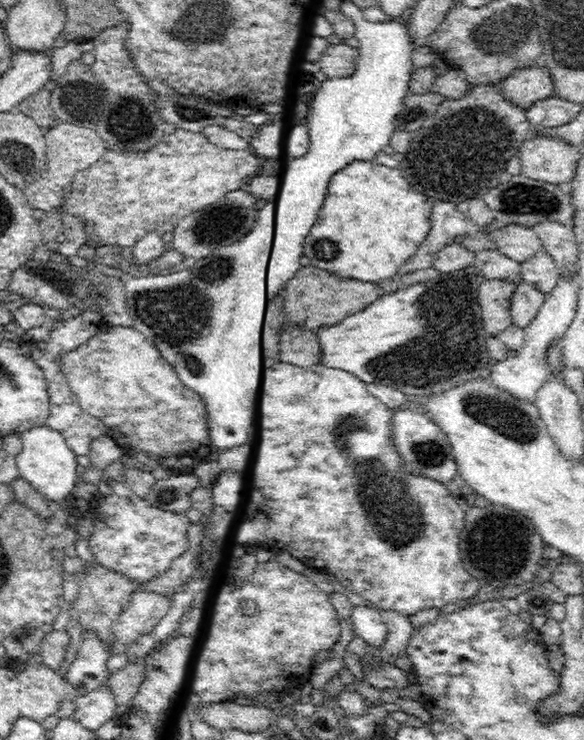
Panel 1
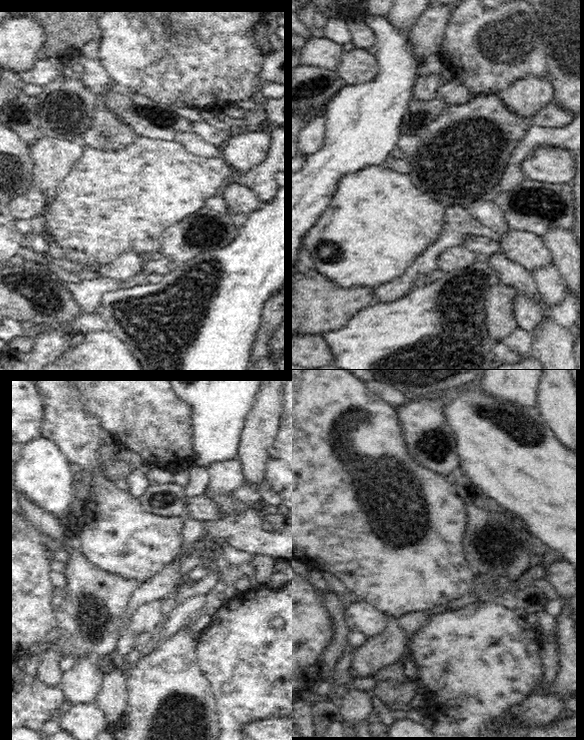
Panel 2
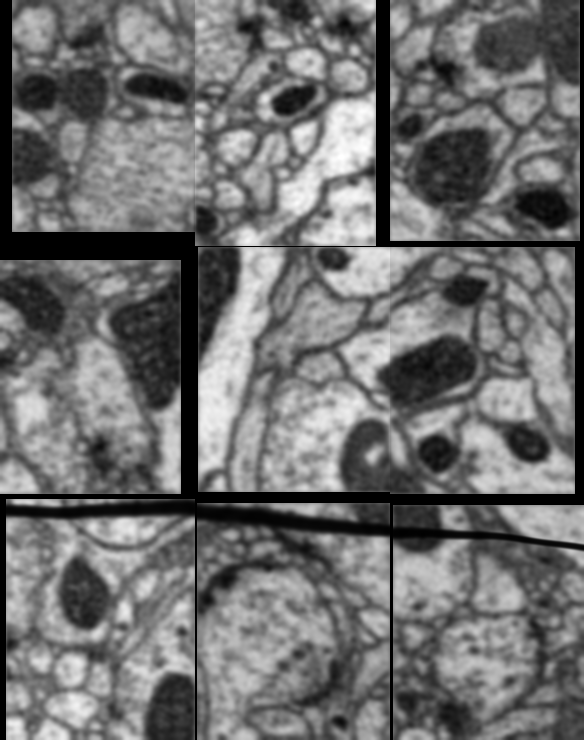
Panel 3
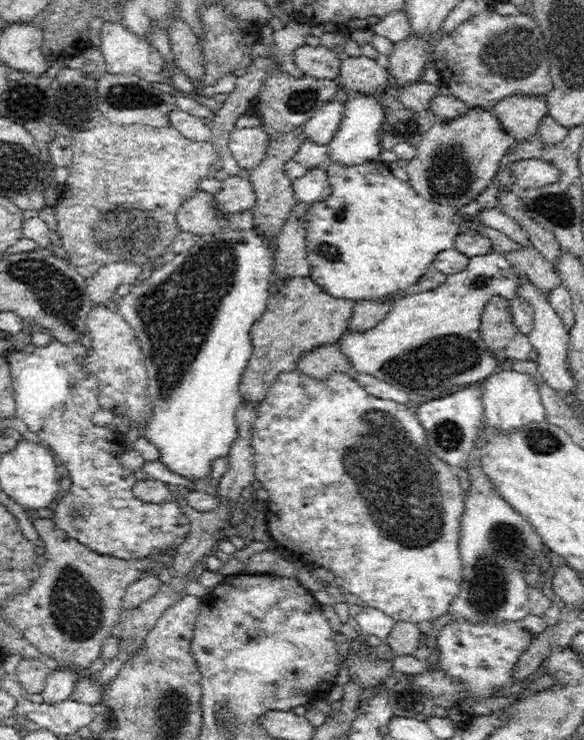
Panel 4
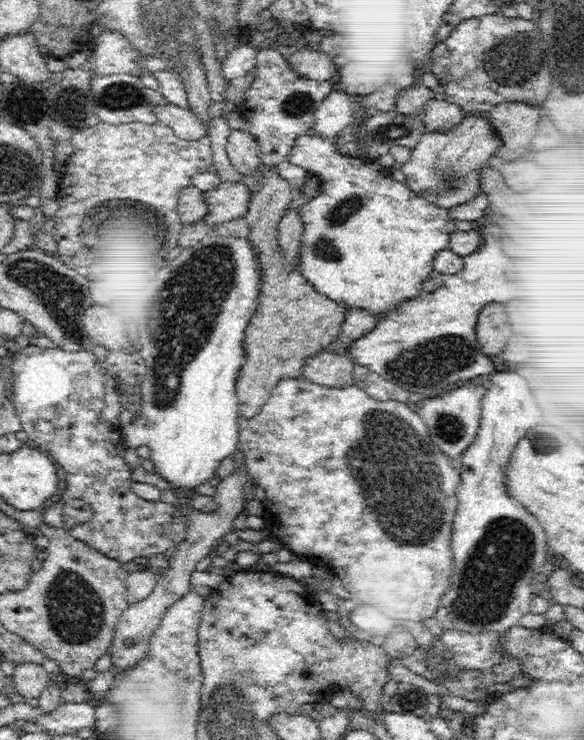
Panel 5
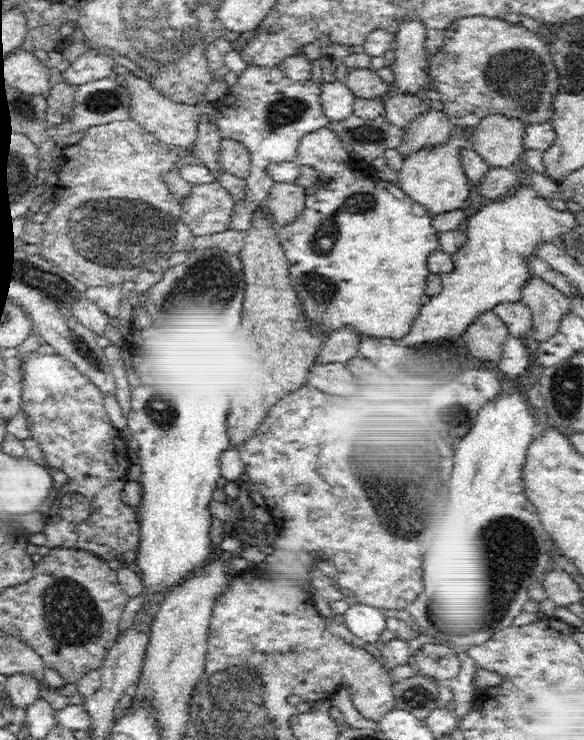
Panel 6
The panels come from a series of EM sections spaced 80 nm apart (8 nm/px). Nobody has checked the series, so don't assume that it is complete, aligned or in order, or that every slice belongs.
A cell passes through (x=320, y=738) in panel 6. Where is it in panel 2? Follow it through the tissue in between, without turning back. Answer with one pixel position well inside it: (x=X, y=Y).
(x=283, y=732)

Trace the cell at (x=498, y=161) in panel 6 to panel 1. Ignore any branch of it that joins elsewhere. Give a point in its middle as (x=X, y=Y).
(x=526, y=86)

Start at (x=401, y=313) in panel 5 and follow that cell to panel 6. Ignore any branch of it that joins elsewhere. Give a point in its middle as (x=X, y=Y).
(x=492, y=268)

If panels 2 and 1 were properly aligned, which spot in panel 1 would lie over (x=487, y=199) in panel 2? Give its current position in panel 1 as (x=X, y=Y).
(x=479, y=198)

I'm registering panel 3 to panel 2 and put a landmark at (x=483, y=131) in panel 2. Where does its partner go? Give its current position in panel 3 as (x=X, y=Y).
(x=483, y=133)

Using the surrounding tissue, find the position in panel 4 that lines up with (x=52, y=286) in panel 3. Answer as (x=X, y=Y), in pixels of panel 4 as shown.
(x=67, y=267)

